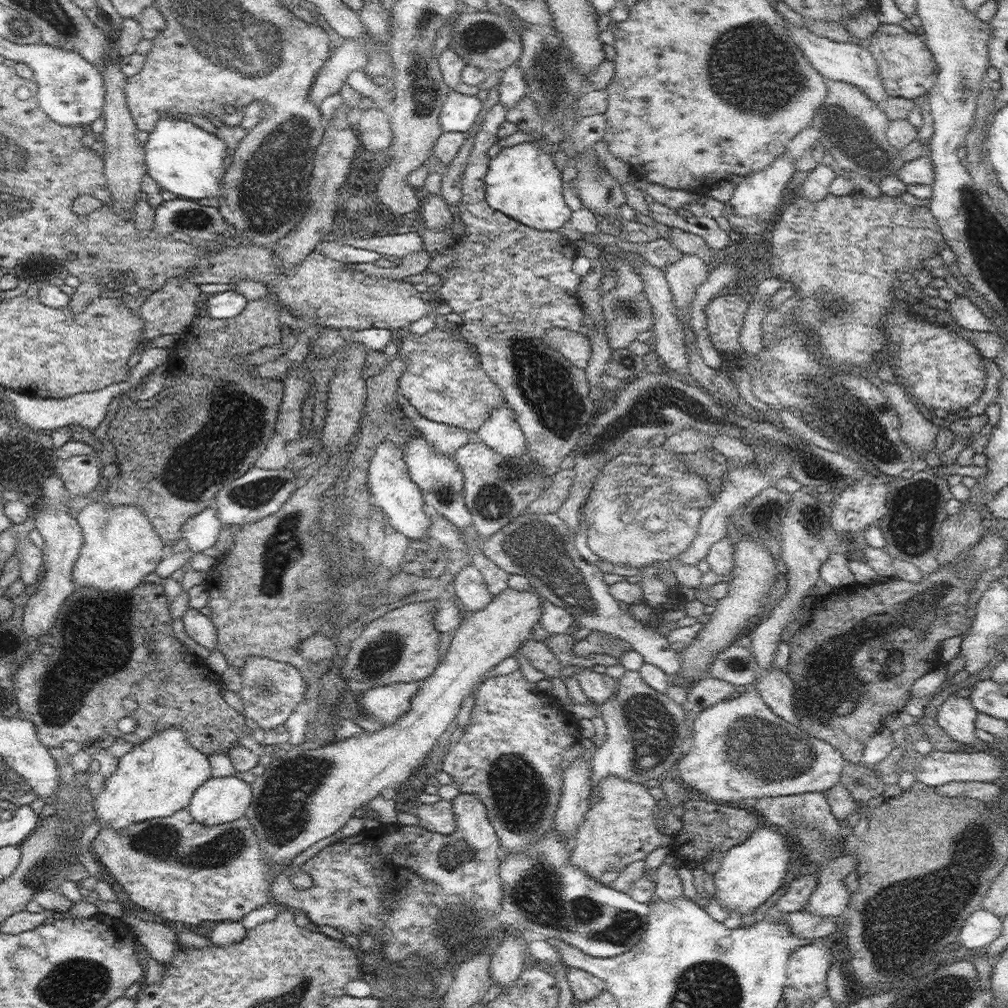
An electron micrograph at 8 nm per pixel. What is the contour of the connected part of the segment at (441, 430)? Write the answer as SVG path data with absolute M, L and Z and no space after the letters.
M399 394L398 403L402 406L406 417L413 422L420 436L424 436L438 454L453 456L458 449L474 439L473 436L468 434L468 430L427 420L420 416L408 402L407 398Z

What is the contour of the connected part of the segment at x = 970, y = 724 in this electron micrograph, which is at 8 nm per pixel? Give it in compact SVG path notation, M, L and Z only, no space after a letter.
M948 690L943 705L939 708L938 724L958 742L976 747L982 746L977 737L975 720L978 711L969 698L957 697Z

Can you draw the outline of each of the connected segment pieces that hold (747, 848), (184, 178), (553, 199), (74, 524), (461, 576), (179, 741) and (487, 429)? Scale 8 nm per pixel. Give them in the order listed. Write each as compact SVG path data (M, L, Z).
M763 822L748 837L746 842L727 850L720 863L720 870L714 874L716 894L710 896L720 901L724 910L738 912L741 916L752 916L785 882L790 862L790 851L786 846L784 831Z
M161 118L143 143L147 173L162 189L182 199L200 200L222 196L222 179L225 175L224 158L231 151L218 136L208 133L186 120Z
M535 141L502 148L489 162L484 181L487 203L533 229L555 231L564 226L573 212L562 195L562 171L556 167L552 158L553 154L542 151Z
M56 470L43 482L42 494L46 499L46 506L34 517L36 529L39 531L42 541L45 542L43 564L46 567L46 574L43 575L38 590L28 599L23 614L23 629L27 638L33 636L38 639L54 624L62 602L72 594L75 588L73 568L84 544L84 534L78 524L78 519L67 511L68 502L72 496Z
M473 564L464 567L455 576L450 590L456 594L458 601L470 610L470 614L484 610L494 597L488 590L483 574Z
M171 726L155 732L148 740L133 746L133 749L119 759L116 772L105 779L105 788L93 798L94 820L100 818L101 828L110 827L121 831L132 824L151 818L172 816L187 808L196 790L211 777L209 755L200 752L190 741L182 727Z
M502 402L490 412L490 418L480 428L476 439L515 463L527 453L525 436L507 402Z

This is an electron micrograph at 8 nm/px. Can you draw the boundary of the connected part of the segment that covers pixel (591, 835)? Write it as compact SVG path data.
M610 775L599 782L597 798L577 828L570 862L596 882L611 886L630 864L645 859L656 848L670 848L673 838L656 825L654 808L658 800L643 784Z

